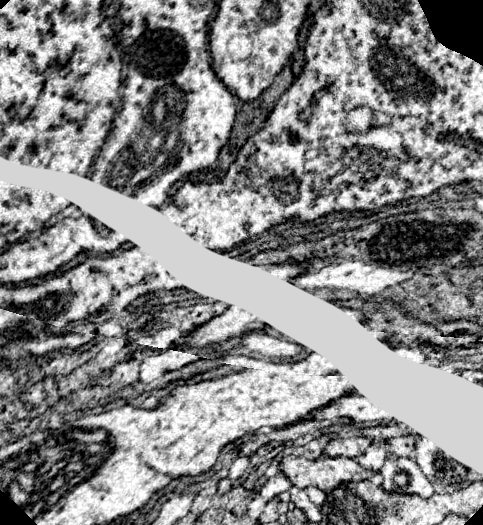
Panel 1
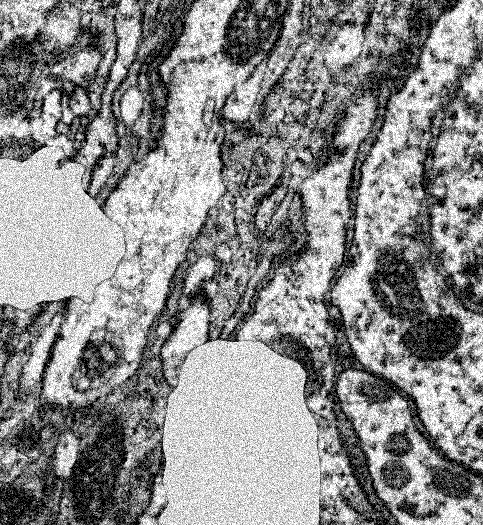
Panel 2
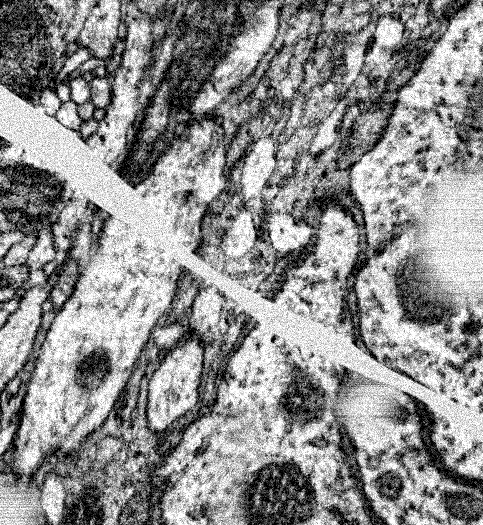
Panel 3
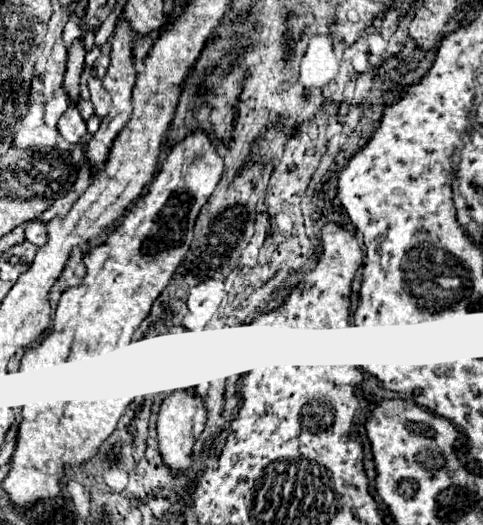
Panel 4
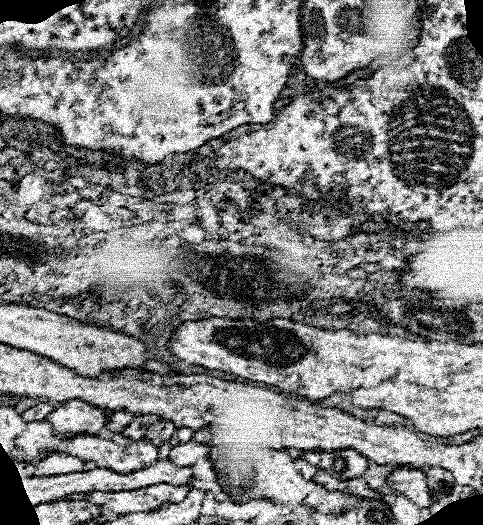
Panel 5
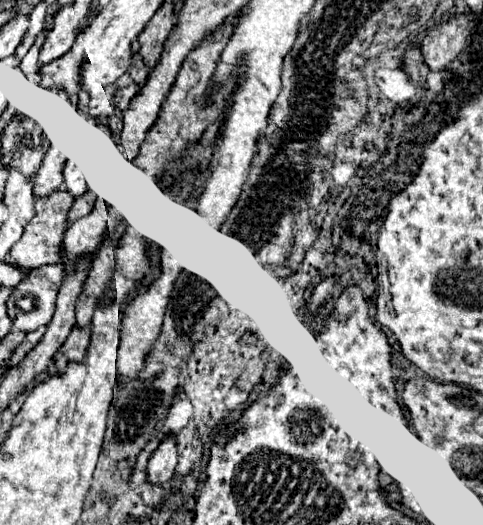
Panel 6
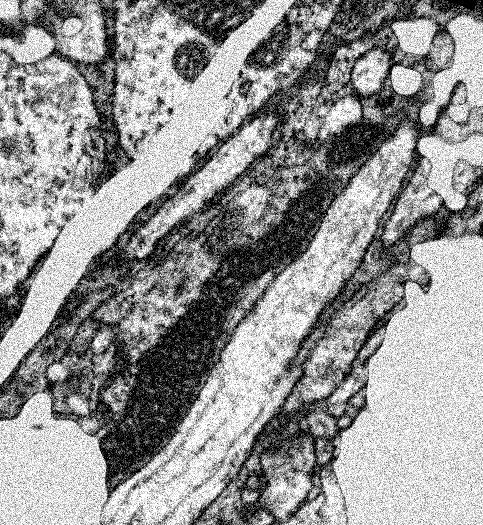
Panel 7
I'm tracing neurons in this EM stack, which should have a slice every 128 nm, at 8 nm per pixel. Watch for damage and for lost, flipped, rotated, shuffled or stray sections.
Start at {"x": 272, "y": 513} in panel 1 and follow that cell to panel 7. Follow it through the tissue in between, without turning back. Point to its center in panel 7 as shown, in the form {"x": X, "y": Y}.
{"x": 321, "y": 424}

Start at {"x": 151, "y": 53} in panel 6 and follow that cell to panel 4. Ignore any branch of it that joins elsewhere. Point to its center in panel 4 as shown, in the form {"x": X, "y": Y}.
{"x": 144, "y": 11}

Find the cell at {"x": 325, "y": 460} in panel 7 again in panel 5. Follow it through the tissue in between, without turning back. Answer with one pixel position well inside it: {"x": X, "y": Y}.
{"x": 118, "y": 420}

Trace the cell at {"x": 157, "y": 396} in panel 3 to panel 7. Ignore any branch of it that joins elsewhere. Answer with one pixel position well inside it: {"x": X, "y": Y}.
{"x": 369, "y": 70}

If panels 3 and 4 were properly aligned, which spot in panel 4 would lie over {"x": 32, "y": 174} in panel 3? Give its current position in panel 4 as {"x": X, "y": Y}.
{"x": 41, "y": 148}

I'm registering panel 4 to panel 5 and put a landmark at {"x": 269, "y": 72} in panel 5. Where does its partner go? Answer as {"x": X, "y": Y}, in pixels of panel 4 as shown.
{"x": 412, "y": 376}

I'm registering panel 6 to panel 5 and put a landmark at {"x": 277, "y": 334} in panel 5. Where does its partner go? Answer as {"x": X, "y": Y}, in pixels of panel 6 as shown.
{"x": 149, "y": 264}

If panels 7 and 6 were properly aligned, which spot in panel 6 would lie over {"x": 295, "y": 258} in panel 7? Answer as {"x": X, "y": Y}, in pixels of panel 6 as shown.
{"x": 188, "y": 287}

